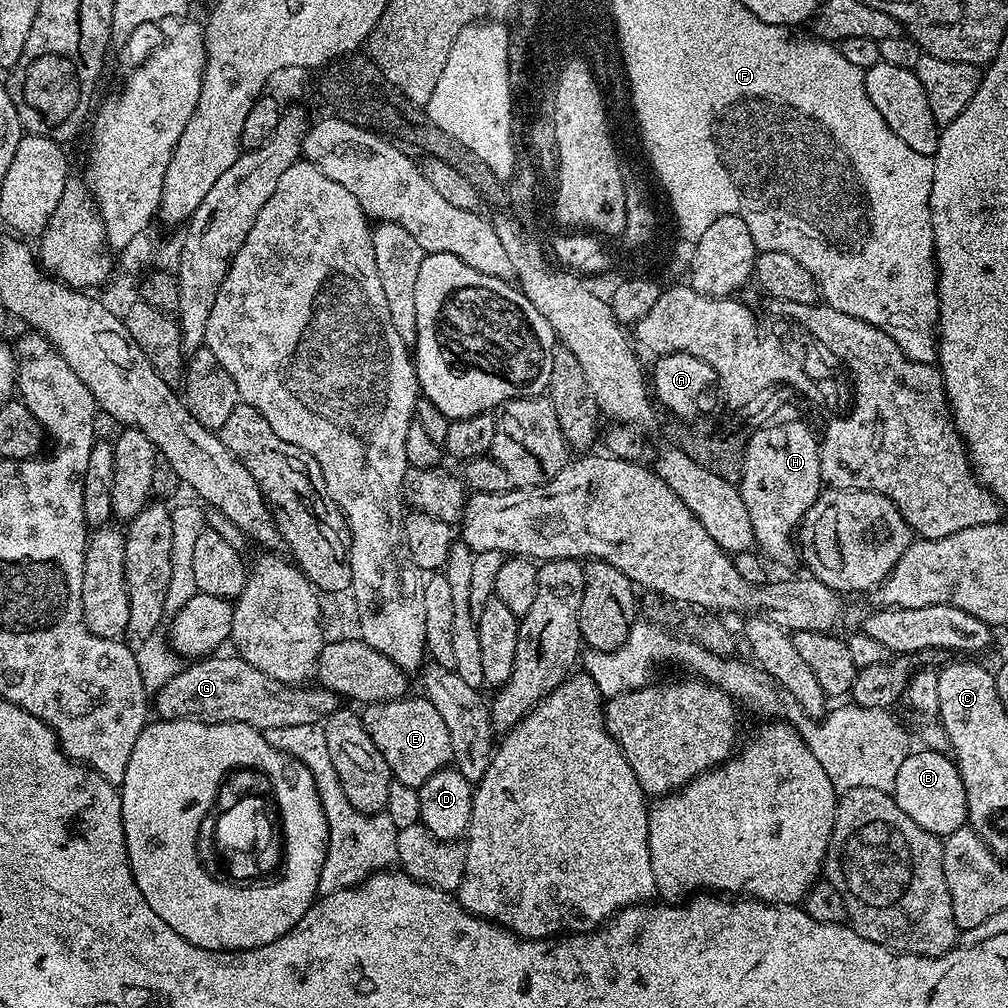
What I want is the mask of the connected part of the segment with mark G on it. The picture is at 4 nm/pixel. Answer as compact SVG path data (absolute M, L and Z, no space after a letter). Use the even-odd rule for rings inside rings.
M224 654L197 659L189 663L192 664L189 668L181 667L176 676L155 693L155 715L161 720L201 720L207 724L242 722L263 730L319 724L342 706L342 697L328 688L278 682L278 678L262 674L258 666L250 666L241 656L220 655Z

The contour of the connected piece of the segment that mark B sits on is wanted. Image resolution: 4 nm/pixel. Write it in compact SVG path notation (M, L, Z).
M913 750L894 778L891 796L898 802L906 815L918 822L922 830L941 838L954 834L954 830L965 827L968 819L966 806L966 786L956 768L955 759L943 752Z

